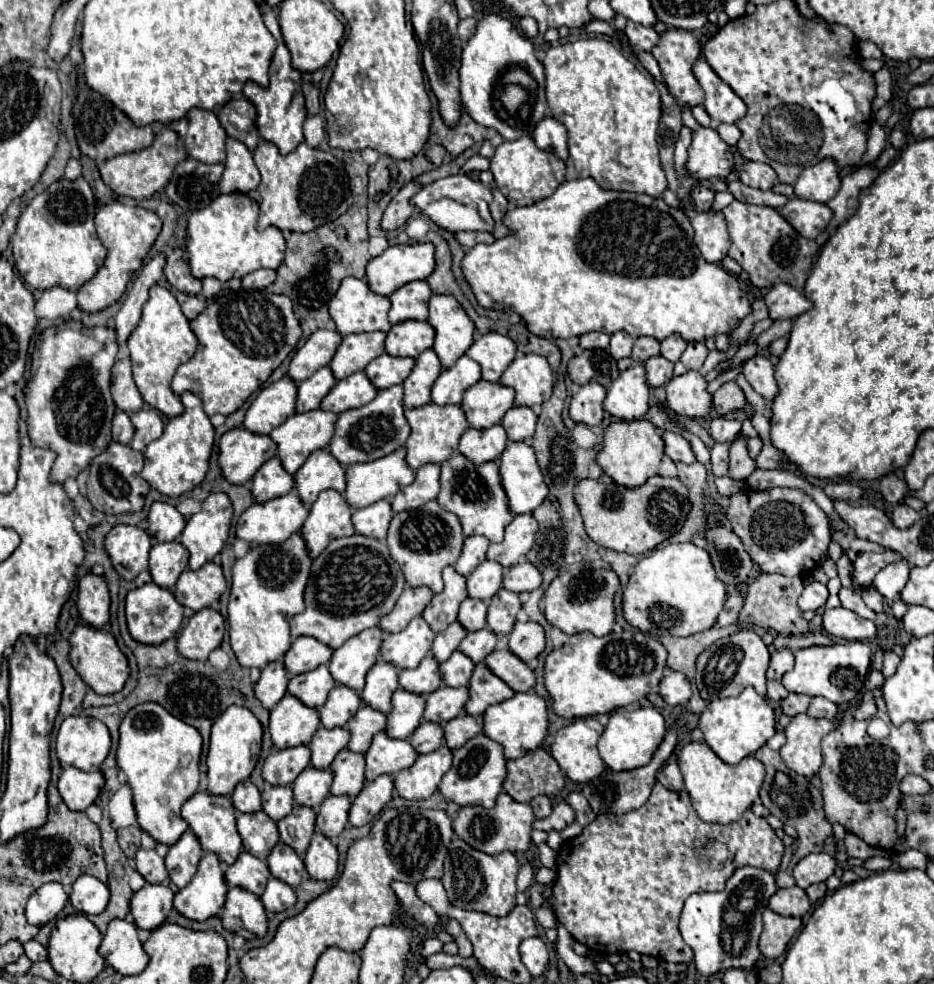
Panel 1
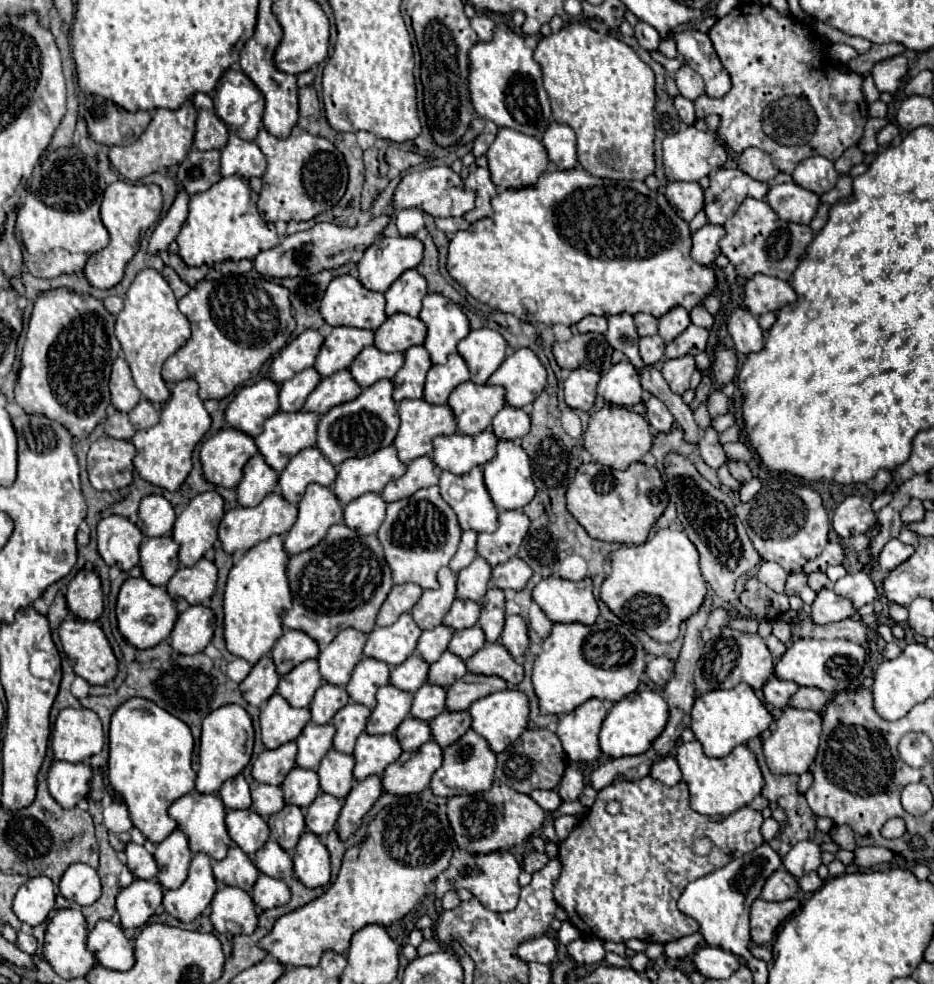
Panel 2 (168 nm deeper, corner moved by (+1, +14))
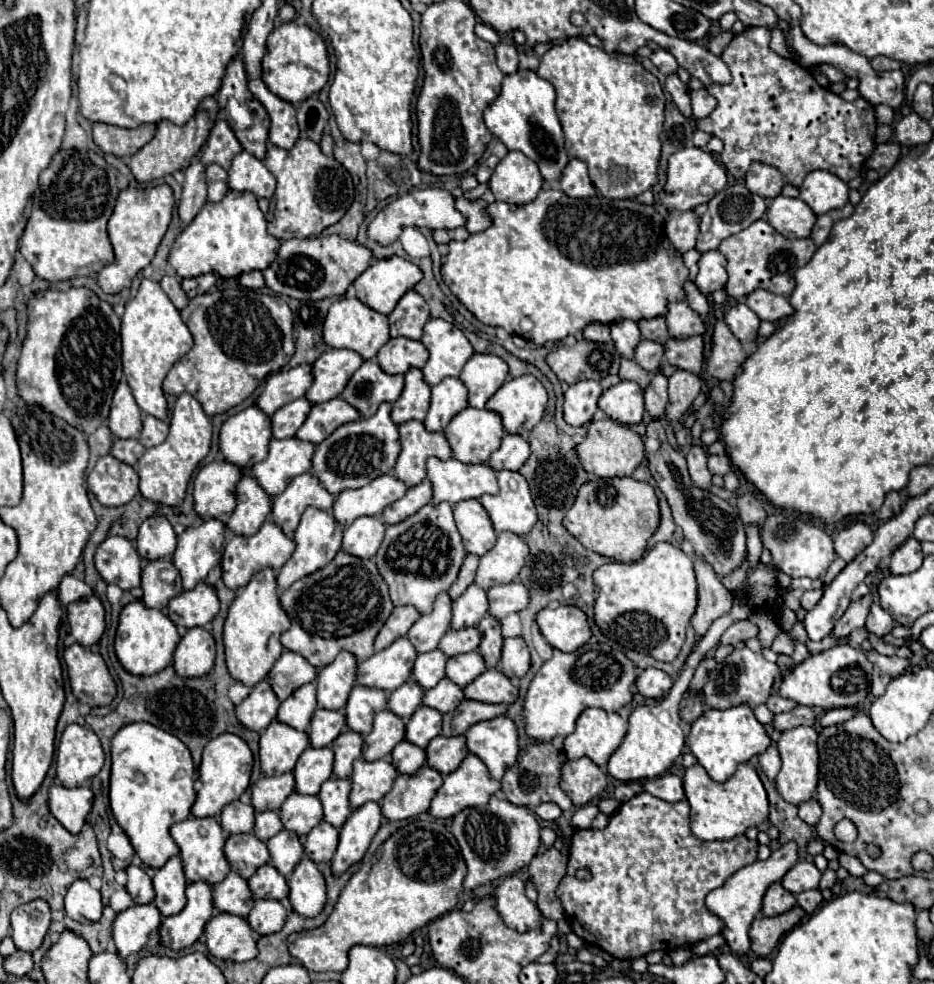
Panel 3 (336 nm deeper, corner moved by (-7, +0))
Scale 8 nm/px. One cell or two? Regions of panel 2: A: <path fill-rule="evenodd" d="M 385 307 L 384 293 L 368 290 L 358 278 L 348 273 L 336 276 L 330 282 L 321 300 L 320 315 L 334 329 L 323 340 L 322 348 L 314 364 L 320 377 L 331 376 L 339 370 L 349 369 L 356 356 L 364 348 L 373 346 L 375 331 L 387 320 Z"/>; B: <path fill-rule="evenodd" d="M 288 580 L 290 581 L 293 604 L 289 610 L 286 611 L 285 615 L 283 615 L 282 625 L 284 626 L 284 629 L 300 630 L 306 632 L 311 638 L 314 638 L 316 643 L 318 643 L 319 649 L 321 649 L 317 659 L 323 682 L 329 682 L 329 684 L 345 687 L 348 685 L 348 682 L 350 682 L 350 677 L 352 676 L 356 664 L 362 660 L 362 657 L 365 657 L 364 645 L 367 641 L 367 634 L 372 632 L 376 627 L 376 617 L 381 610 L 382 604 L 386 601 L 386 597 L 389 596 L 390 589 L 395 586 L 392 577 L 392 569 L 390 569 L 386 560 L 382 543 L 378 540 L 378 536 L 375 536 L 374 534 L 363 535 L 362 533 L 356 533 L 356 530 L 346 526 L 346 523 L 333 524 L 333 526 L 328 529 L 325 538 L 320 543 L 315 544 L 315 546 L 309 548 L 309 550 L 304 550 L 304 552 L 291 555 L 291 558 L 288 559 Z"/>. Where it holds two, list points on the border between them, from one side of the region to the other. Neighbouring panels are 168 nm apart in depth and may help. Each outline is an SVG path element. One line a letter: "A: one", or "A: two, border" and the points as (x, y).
A: two, border (334, 327), (336, 325), (351, 325), (375, 330)
B: two, border (366, 635), (354, 627), (344, 627), (321, 649)

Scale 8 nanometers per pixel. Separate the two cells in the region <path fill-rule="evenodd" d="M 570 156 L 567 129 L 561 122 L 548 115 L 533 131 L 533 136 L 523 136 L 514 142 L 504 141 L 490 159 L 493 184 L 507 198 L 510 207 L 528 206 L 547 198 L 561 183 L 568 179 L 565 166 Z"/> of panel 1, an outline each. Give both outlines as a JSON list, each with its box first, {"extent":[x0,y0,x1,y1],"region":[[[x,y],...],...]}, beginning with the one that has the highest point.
[{"extent":[532,116,569,162],"region":[[[546,116],[537,124],[532,138],[540,150],[553,152],[557,158],[569,162],[567,129],[552,116]]]},{"extent":[490,136,568,207],"region":[[[523,136],[514,142],[504,141],[490,159],[493,184],[507,198],[510,207],[528,206],[551,196],[568,179],[565,176],[567,165],[568,162],[557,158],[553,152],[540,150],[530,136]]]}]

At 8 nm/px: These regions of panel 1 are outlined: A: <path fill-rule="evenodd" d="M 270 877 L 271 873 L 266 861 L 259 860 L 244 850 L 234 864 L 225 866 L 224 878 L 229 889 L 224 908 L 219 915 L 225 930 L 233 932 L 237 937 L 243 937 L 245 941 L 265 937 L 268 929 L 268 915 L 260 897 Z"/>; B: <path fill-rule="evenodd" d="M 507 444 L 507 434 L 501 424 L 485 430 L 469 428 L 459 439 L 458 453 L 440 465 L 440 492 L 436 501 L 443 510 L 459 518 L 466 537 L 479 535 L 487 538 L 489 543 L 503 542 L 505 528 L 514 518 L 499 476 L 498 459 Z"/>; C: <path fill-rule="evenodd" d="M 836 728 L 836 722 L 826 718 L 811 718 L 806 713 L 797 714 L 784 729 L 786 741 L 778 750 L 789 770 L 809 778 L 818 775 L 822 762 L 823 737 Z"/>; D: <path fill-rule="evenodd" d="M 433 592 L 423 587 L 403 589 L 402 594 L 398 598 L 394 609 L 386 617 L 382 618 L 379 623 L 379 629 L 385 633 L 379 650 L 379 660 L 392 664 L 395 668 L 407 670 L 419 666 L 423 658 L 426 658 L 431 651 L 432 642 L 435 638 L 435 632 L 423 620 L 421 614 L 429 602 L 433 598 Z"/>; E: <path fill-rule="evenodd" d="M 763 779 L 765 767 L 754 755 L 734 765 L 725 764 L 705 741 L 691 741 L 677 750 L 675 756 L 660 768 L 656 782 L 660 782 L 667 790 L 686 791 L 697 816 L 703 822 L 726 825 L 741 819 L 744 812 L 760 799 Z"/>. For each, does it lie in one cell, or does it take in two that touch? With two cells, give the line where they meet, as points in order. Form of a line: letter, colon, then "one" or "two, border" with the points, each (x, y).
A: two, border (229, 888), (231, 886), (242, 887), (259, 897)
B: two, border (458, 453), (464, 455), (476, 465), (484, 461), (497, 461)
C: one
D: two, border (420, 616), (415, 616), (401, 630), (385, 634)
E: two, border (675, 756), (682, 775), (684, 789)

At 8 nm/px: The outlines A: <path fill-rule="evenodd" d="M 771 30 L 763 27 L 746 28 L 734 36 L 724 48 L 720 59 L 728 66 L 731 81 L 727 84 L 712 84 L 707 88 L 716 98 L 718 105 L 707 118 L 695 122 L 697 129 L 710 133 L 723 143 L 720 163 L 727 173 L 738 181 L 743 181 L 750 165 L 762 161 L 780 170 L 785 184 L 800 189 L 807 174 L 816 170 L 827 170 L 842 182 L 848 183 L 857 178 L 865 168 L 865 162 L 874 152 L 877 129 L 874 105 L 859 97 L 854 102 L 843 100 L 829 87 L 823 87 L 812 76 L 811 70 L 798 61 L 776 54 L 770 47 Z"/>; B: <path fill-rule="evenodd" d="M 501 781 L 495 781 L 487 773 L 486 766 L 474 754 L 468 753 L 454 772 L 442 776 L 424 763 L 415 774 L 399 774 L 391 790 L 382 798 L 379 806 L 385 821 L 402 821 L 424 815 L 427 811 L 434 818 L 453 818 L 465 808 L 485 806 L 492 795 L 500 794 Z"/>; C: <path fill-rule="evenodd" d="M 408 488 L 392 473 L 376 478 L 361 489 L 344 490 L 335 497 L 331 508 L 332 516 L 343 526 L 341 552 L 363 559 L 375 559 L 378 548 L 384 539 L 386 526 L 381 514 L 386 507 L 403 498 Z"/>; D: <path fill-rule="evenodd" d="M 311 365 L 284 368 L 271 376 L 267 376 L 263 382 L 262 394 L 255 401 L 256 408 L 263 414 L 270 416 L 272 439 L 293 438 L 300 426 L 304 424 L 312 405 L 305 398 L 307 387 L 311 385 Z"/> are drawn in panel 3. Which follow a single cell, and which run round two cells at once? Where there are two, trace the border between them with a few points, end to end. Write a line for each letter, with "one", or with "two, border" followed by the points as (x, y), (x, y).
A: one
B: two, border (443, 776), (441, 784), (430, 800), (429, 810)
C: two, border (380, 516), (361, 515), (343, 529)
D: two, border (304, 397), (297, 397), (289, 401), (270, 416)

